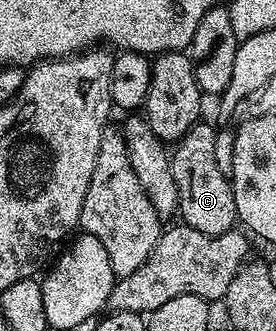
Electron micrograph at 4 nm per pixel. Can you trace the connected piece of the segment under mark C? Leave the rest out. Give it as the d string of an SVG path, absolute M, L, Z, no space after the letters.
M198 120L181 141L172 147L173 175L179 188L179 218L184 225L195 228L207 236L226 234L238 225L233 184L228 173L221 171L217 159L217 130L205 120Z

